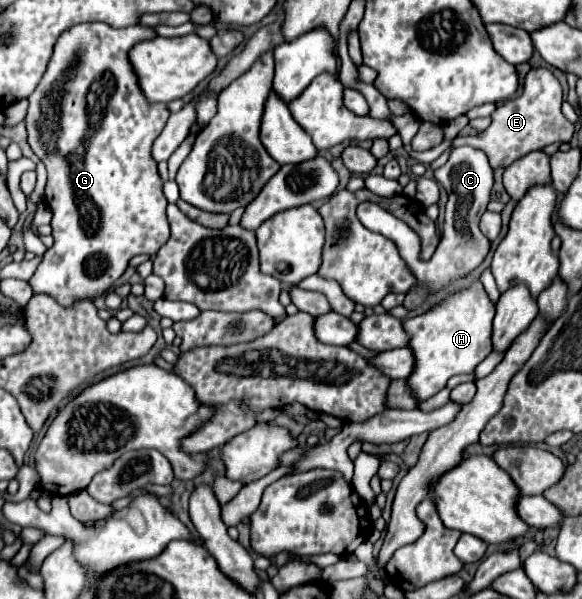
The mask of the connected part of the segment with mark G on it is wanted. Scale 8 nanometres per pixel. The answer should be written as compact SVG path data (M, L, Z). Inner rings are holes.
M81 23L81 25L75 25L71 29L67 29L59 41L55 43L55 49L53 49L53 57L49 61L49 67L41 79L41 83L37 85L37 89L29 95L29 109L27 109L27 117L25 117L25 123L27 123L27 133L29 133L29 145L33 149L33 153L45 163L47 167L47 187L45 187L45 201L49 203L51 211L53 211L53 221L51 221L51 227L53 227L53 247L45 251L41 263L37 265L37 271L35 275L29 279L29 285L33 289L33 293L47 293L47 295L53 295L57 299L57 303L61 303L63 307L73 307L73 303L79 303L81 299L97 299L97 297L105 297L105 293L113 287L113 283L125 273L127 269L127 263L131 257L135 255L155 255L159 251L159 247L169 239L169 221L165 219L165 207L167 207L167 199L163 195L163 181L157 173L157 161L153 159L151 155L151 149L153 149L153 143L157 139L157 135L163 131L167 119L169 119L169 111L167 111L167 105L165 103L145 103L145 97L141 95L139 87L137 87L137 77L131 69L131 63L127 59L127 51L143 41L143 39L151 39L155 37L153 29L151 27L145 27L145 25L135 25L135 27L123 27L123 29L115 29L115 27L109 27L107 23ZM43 103L51 105L53 109L53 115L57 119L51 119L51 117L45 117L45 111L43 111Z

